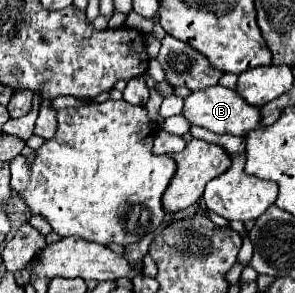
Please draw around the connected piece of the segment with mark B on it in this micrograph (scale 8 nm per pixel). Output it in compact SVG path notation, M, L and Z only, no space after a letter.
M212 86L206 90L194 90L190 96L184 98L184 118L194 124L202 126L216 134L236 134L246 136L250 130L260 128L260 112L256 106L244 102L236 90L224 88L224 86Z

